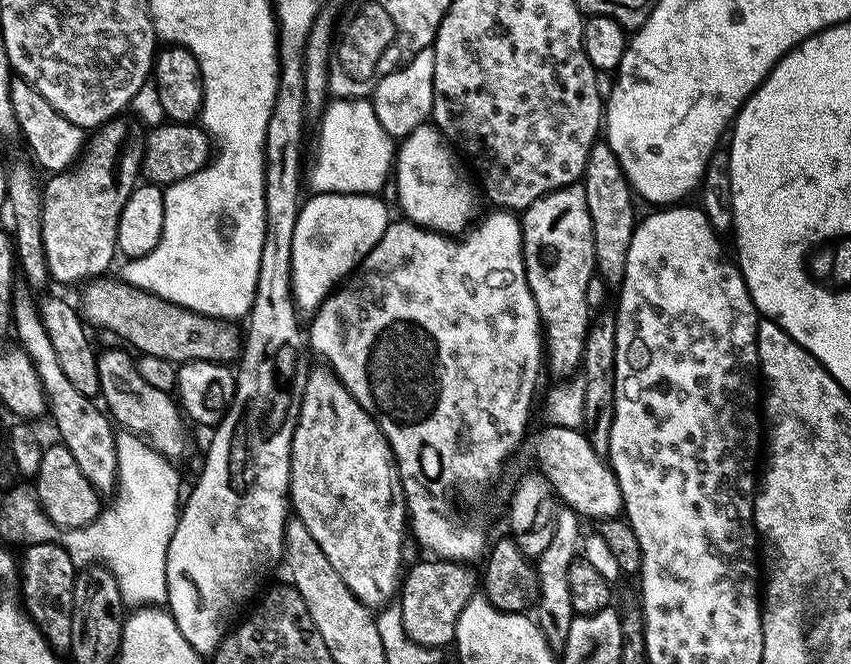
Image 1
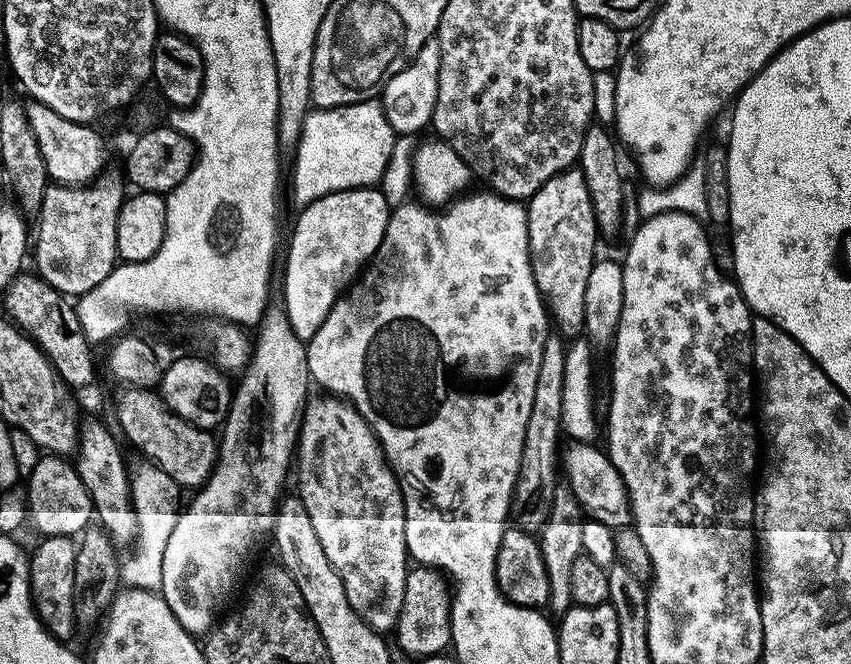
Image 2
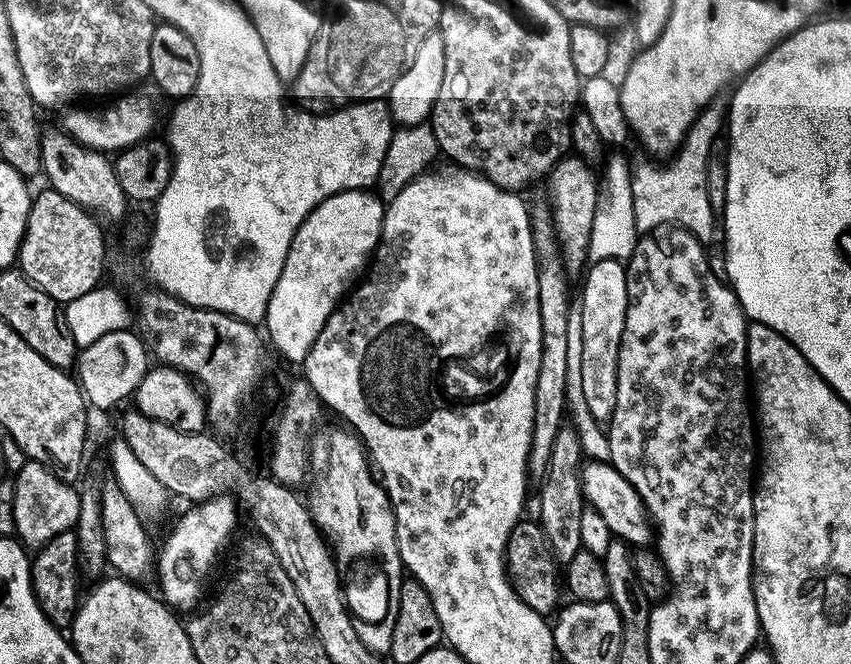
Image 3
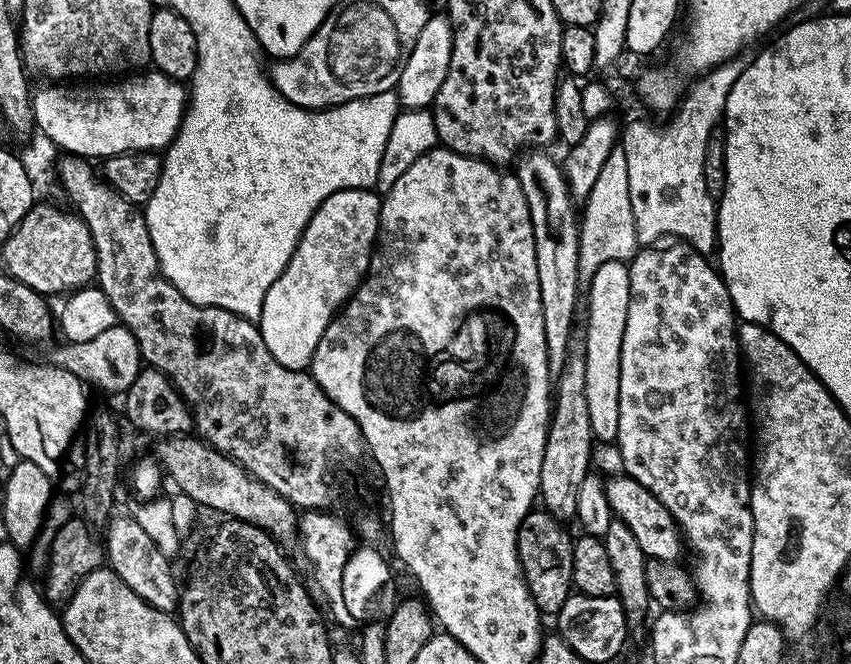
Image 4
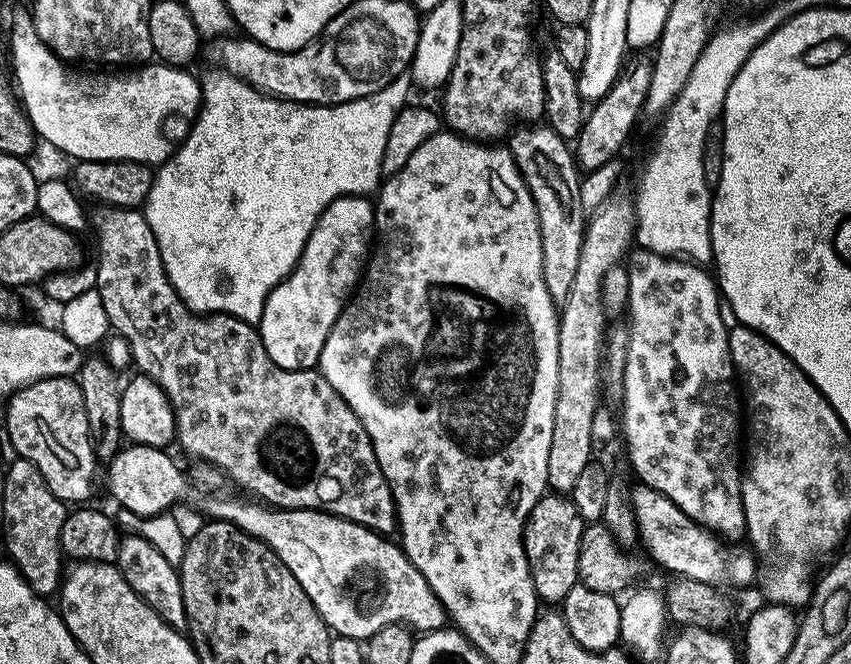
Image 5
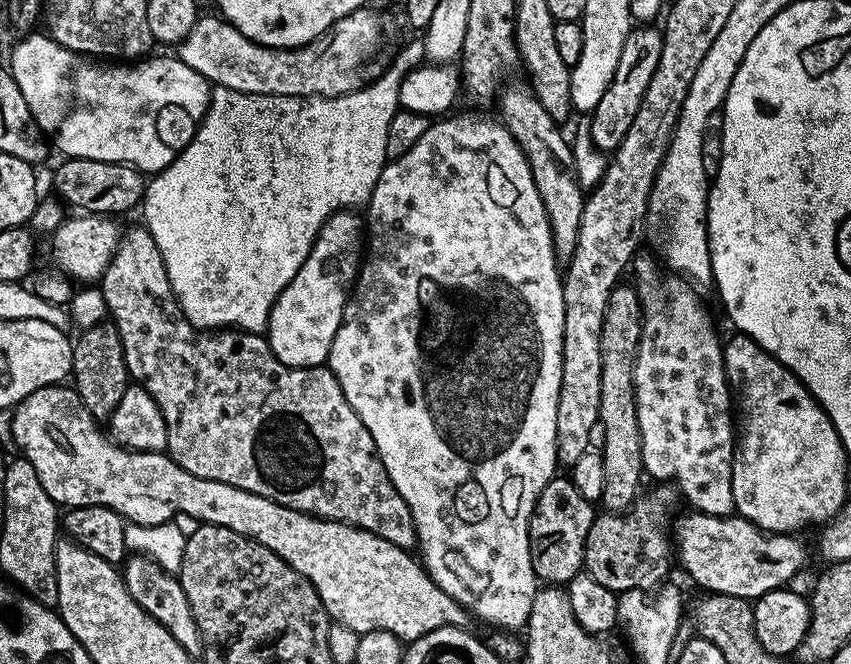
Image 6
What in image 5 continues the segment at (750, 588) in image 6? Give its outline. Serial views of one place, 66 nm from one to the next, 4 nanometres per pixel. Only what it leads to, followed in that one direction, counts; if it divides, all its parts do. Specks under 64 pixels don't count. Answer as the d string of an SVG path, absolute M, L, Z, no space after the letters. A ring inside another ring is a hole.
M637 483L631 489L632 509L636 515L636 525L640 531L639 543L644 544L649 554L668 572L676 572L677 577L686 580L697 580L717 586L733 584L744 588L756 576L757 557L747 547L728 549L723 539L715 532L703 528L694 522L666 494L650 486Z

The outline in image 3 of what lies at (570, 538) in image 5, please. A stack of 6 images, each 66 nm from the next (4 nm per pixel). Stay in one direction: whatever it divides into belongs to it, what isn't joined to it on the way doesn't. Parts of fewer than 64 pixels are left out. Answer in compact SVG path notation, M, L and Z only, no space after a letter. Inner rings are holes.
M522 518L510 530L508 545L504 551L504 563L508 569L508 581L512 589L539 616L551 617L561 607L562 596L562 568L556 556L552 553L550 542L535 519Z

